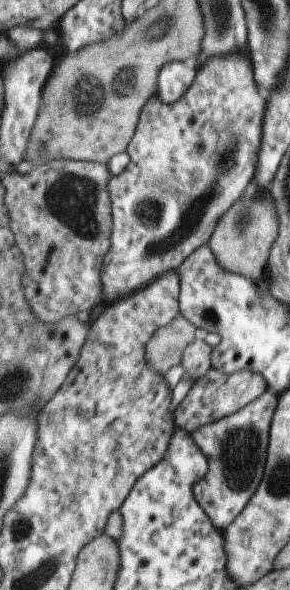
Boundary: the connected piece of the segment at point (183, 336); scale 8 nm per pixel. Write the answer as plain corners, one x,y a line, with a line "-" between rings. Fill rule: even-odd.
181,313
162,326
146,345
147,366
165,376
173,366
179,366
185,350
195,338
195,328

